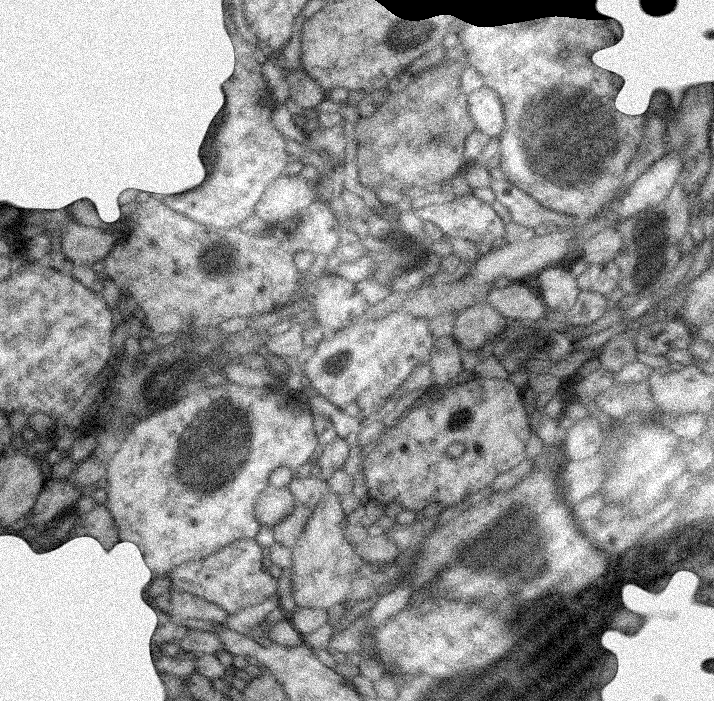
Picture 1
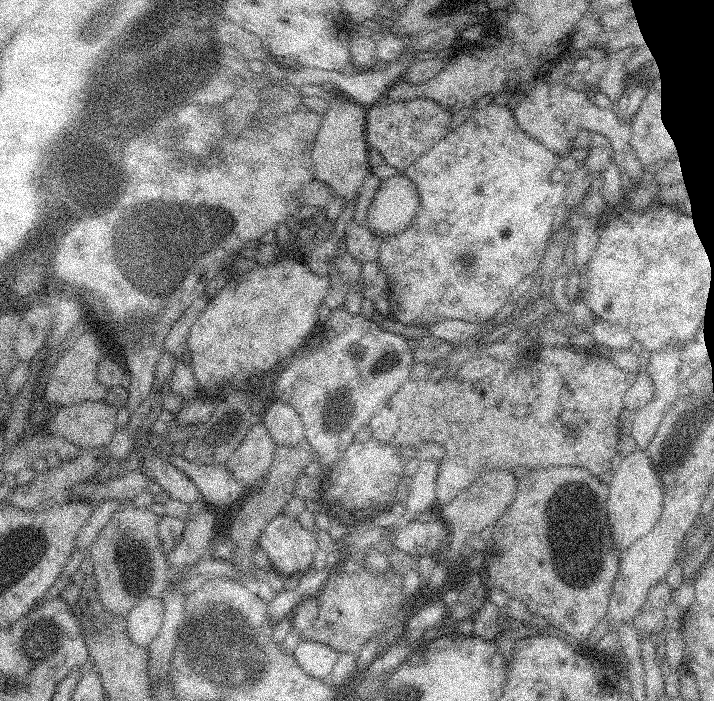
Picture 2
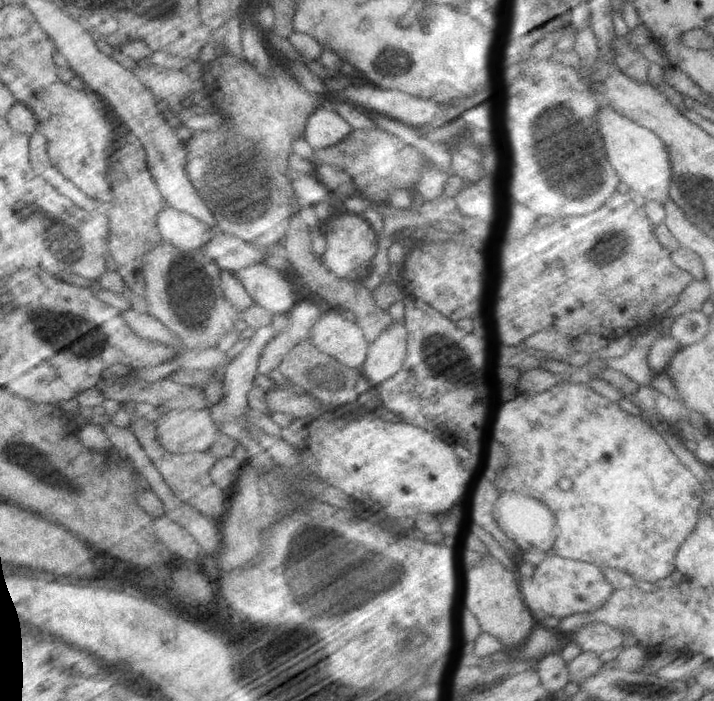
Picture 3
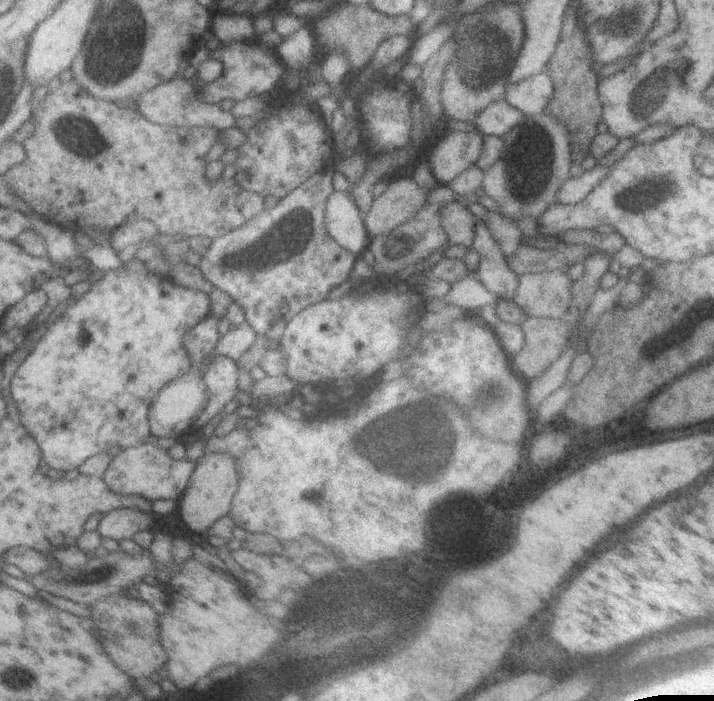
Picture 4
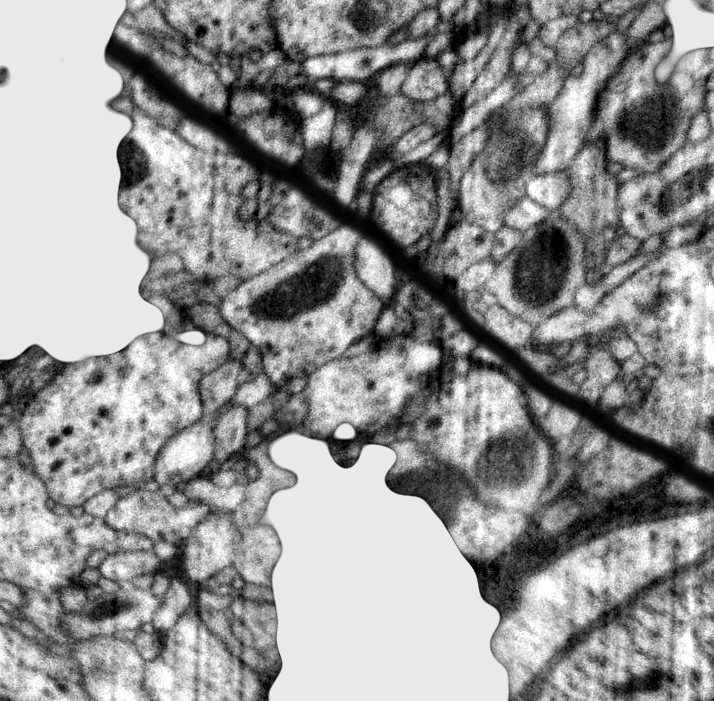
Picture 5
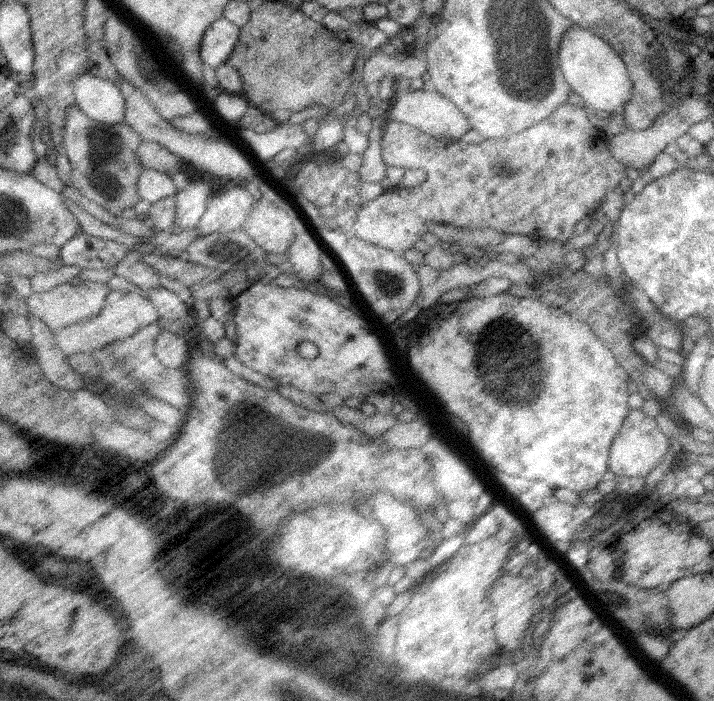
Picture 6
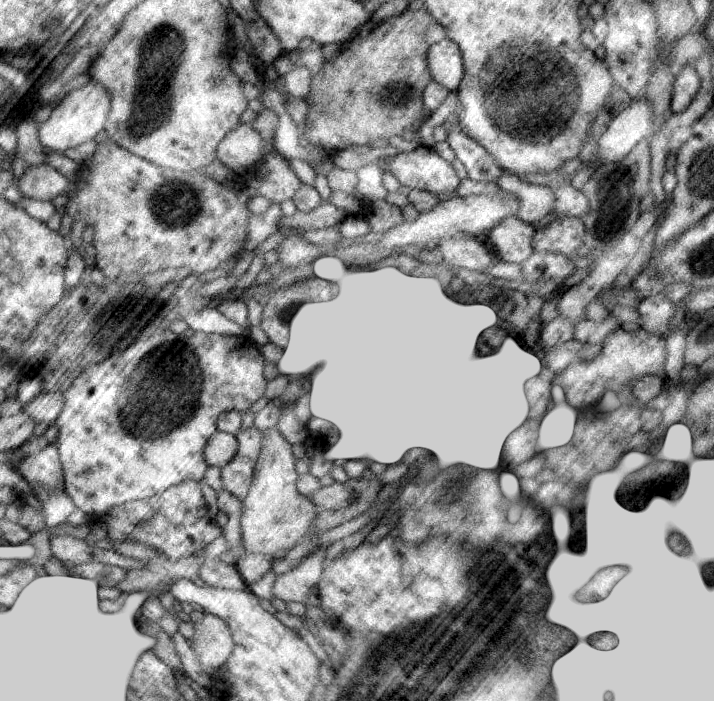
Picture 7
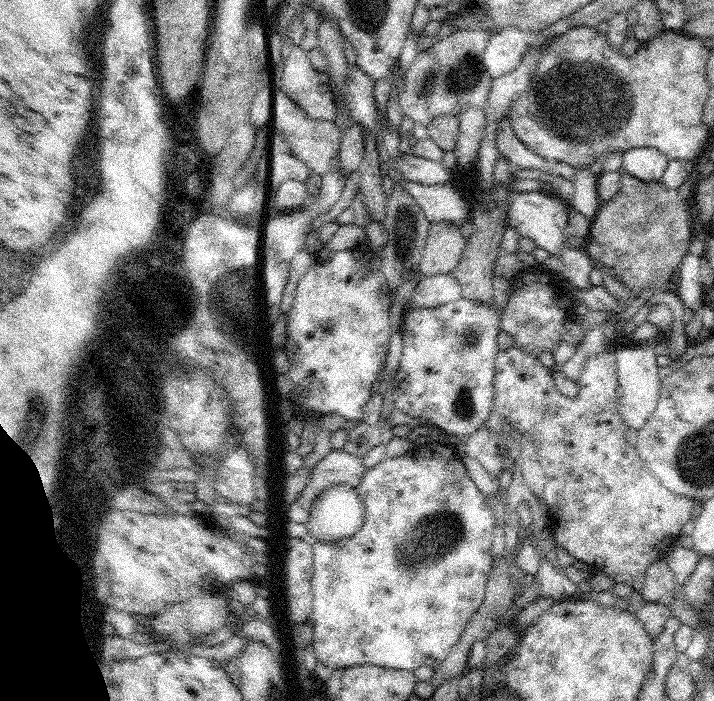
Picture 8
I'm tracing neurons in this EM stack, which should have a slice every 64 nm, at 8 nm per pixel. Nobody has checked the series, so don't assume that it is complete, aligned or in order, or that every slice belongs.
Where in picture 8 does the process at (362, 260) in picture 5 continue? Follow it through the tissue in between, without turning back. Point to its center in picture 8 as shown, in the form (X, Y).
(435, 293)

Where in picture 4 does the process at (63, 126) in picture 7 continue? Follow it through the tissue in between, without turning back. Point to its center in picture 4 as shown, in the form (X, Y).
(52, 47)

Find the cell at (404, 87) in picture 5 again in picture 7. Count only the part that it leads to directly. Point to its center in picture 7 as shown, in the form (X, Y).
(442, 61)

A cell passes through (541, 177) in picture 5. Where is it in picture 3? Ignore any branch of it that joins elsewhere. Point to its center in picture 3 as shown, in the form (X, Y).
(179, 228)

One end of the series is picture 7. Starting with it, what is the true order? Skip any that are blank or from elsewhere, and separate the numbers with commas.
7, 1, 6, 8, 2, 3, 4, 5

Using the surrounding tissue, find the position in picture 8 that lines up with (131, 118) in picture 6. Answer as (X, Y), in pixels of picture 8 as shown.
(496, 83)

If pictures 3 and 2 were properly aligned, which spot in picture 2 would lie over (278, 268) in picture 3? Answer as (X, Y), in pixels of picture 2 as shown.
(219, 548)

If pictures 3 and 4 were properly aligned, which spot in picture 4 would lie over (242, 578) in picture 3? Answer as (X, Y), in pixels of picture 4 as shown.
(501, 443)

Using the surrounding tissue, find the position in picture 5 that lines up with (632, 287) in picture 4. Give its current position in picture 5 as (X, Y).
(636, 396)

